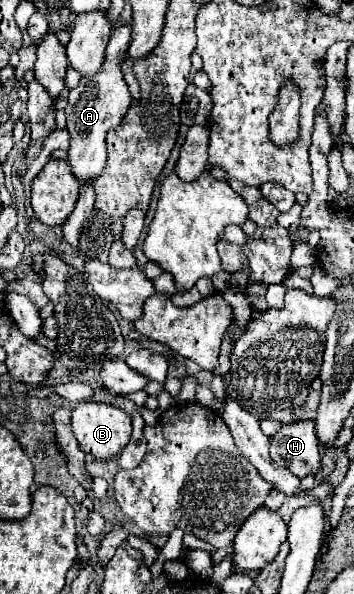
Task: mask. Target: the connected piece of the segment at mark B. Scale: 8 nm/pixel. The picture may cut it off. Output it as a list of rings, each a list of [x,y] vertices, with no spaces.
[[[80,402],[72,410],[72,432],[74,432],[82,452],[92,454],[98,460],[110,460],[128,444],[130,434],[132,434],[132,422],[124,410],[120,410],[112,404]]]

